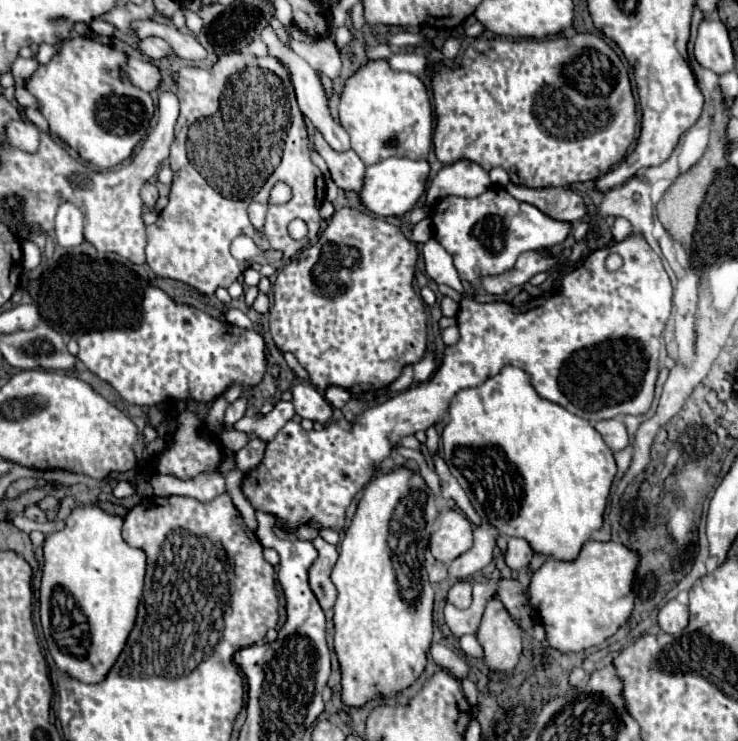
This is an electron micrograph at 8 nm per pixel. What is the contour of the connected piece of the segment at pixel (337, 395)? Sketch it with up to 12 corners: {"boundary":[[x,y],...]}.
{"boundary":[[329,387],[325,399],[341,407],[351,395],[341,387]]}

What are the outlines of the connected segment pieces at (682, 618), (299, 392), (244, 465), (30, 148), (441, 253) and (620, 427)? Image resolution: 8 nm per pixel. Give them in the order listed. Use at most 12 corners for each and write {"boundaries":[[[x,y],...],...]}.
{"boundaries":[[[677,599],[659,611],[659,627],[677,633],[687,627],[689,607]],[[311,383],[291,387],[299,417],[329,421],[333,411]],[[249,439],[235,451],[235,465],[249,473],[263,457],[265,441]],[[11,121],[5,135],[25,153],[39,149],[39,129],[33,123]],[[435,239],[423,243],[427,275],[435,283],[461,287],[451,255]],[[621,419],[595,423],[611,451],[629,445],[629,435]]]}

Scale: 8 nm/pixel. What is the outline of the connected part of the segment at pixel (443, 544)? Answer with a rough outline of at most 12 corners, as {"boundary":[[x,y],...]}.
{"boundary":[[455,509],[439,515],[429,549],[451,563],[473,545],[473,525]]}

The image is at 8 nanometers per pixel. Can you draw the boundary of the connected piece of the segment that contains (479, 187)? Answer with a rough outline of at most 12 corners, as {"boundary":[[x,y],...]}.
{"boundary":[[467,159],[443,165],[429,181],[425,205],[441,197],[477,197],[489,173]]}

